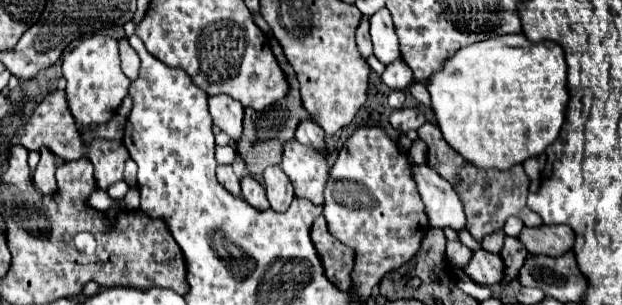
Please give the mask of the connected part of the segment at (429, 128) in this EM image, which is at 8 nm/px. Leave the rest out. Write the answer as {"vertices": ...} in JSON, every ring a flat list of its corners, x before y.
{"vertices":[[425,123,421,129,419,129,419,139,423,139,429,147,427,151,427,165,437,171,443,179,447,179,453,189,457,191,457,195,461,197,463,205,465,205,465,213,467,213,467,231,477,239,481,241,485,235,485,239,481,241,483,249,485,251,491,251,491,253,501,253,503,249,503,237,505,233,499,231,503,229,507,217,515,215,519,217,525,227,539,227,543,225,541,221,541,215,531,211,525,203,527,199,527,193,529,193,529,177,523,169,523,165,516,165,512,169,506,171,489,170,479,171,475,169,471,163,467,163,445,139,443,139,443,133,441,129,435,125,435,123]]}

